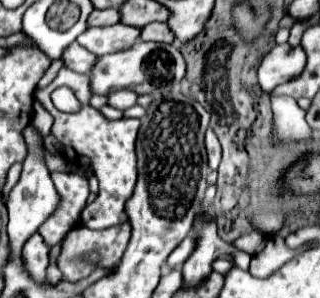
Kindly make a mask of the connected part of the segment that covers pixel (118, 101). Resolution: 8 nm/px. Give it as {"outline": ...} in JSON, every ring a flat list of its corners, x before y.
{"outline":[[121,90,121,92,111,92,107,96,107,104,111,108,117,108,117,110,127,110,131,106,135,106,135,100,137,100,137,94,135,92,129,92,129,90]]}

